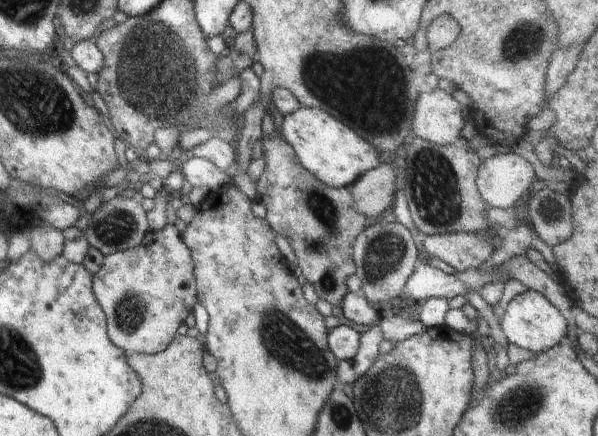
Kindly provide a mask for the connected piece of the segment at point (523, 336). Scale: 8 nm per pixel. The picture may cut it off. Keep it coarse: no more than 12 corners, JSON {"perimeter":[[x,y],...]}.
{"perimeter":[[539,291],[499,321],[508,345],[535,354],[565,343],[567,318]]}

